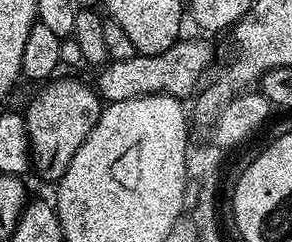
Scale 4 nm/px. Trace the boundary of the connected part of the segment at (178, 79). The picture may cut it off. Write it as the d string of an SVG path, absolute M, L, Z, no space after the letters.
M178 40L174 46L167 48L162 54L137 53L131 60L110 61L102 65L96 71L96 74L98 73L97 82L95 81L97 93L106 103L122 102L144 94L169 94L173 98L188 99L206 77L205 69L213 62L213 50L205 42L185 41Z

